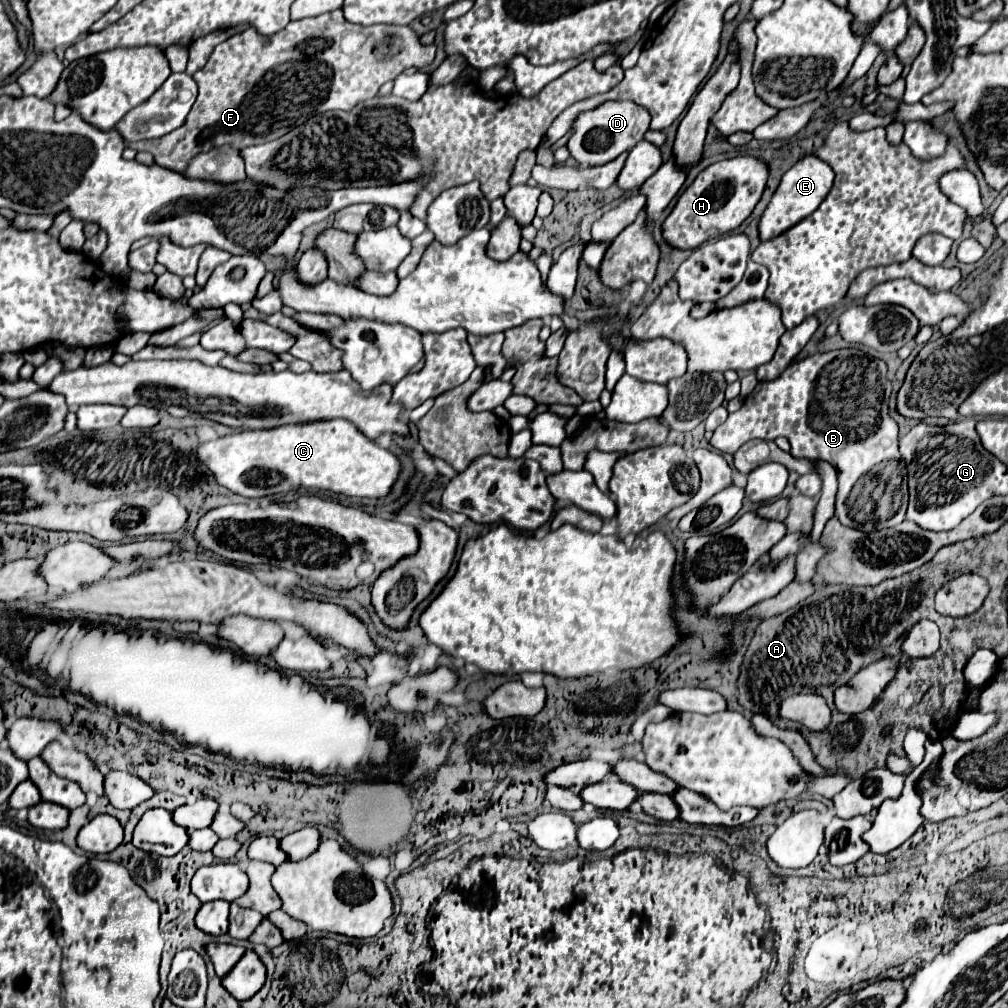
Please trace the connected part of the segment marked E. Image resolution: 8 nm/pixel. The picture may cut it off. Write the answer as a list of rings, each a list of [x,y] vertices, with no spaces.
[[[806,156],[802,160],[798,160],[784,176],[782,182],[778,186],[778,190],[774,192],[770,204],[766,206],[760,222],[758,222],[758,232],[760,232],[760,242],[772,240],[780,234],[784,234],[786,230],[790,230],[794,224],[798,224],[802,218],[810,216],[820,202],[826,198],[826,194],[832,188],[832,180],[834,180],[834,172],[832,168],[822,162],[820,158],[814,156]]]

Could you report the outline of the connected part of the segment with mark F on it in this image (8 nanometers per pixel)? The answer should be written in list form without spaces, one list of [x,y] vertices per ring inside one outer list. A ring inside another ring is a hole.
[[[342,10],[292,20],[284,30],[270,38],[248,28],[224,44],[218,44],[206,66],[194,74],[198,100],[194,102],[184,126],[160,140],[126,146],[146,150],[154,156],[156,164],[184,172],[198,152],[208,152],[212,146],[232,144],[242,150],[246,146],[276,140],[288,134],[294,126],[304,124],[314,114],[328,110],[352,110],[360,100],[374,98],[384,82],[394,80],[406,68],[424,68],[432,64],[434,56],[436,46],[420,44],[420,36],[410,26],[390,26],[390,30],[382,26],[360,28],[358,24],[348,24]],[[348,32],[368,34],[368,42],[356,56],[346,56],[340,50],[340,40]],[[382,32],[386,32],[384,36],[398,38],[402,52],[390,58],[378,58],[380,66],[372,66],[372,46],[384,40]]]

